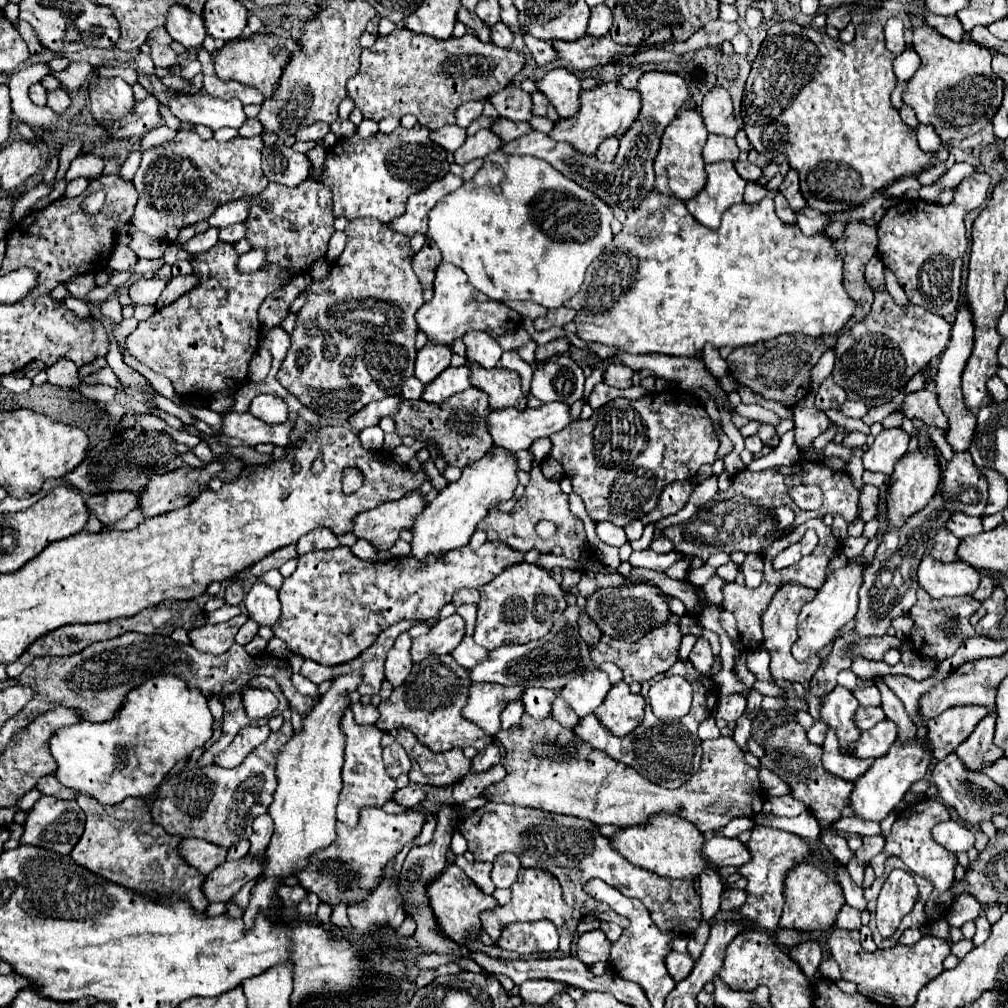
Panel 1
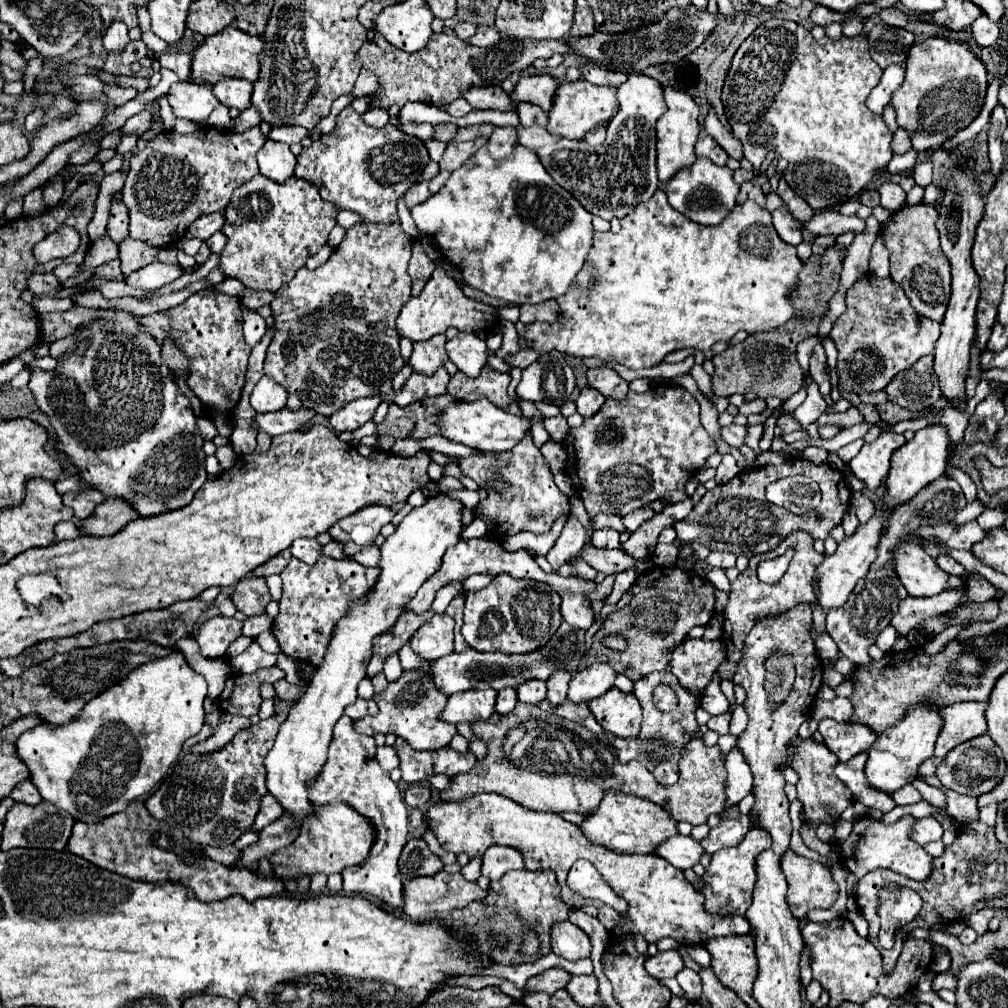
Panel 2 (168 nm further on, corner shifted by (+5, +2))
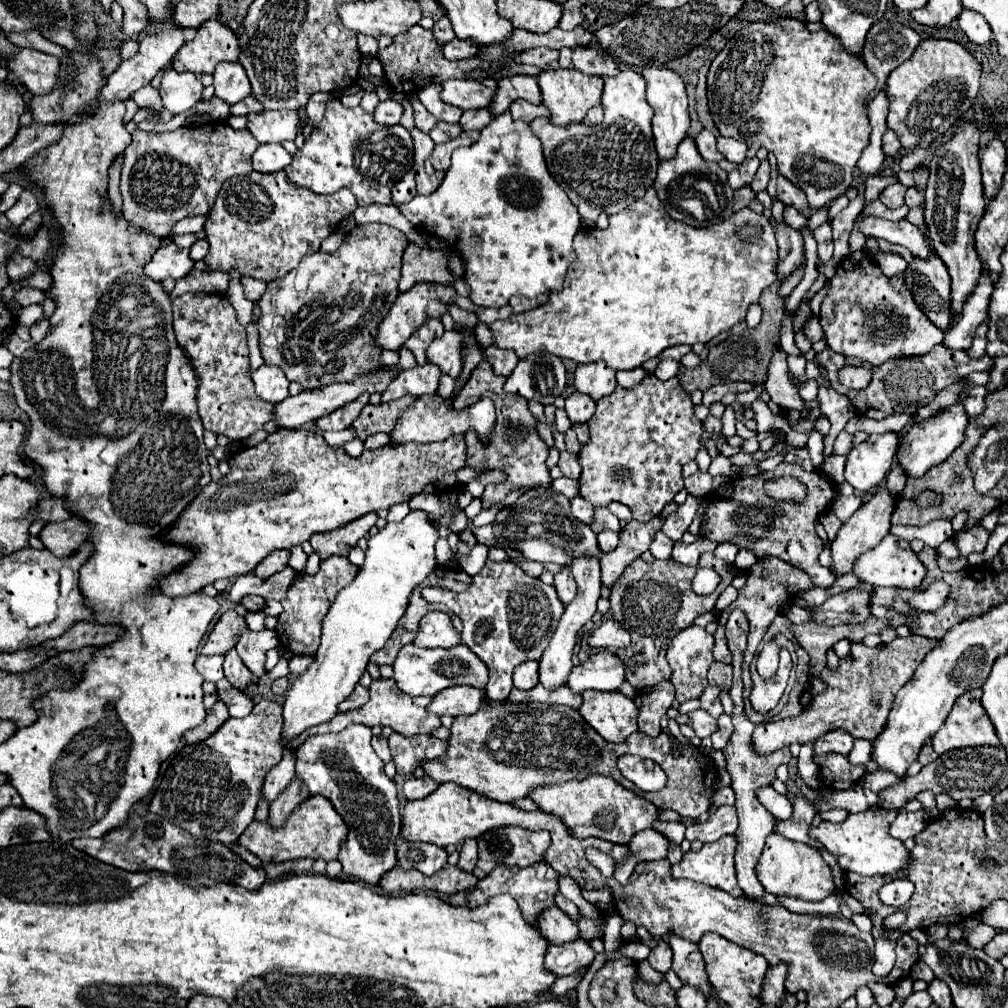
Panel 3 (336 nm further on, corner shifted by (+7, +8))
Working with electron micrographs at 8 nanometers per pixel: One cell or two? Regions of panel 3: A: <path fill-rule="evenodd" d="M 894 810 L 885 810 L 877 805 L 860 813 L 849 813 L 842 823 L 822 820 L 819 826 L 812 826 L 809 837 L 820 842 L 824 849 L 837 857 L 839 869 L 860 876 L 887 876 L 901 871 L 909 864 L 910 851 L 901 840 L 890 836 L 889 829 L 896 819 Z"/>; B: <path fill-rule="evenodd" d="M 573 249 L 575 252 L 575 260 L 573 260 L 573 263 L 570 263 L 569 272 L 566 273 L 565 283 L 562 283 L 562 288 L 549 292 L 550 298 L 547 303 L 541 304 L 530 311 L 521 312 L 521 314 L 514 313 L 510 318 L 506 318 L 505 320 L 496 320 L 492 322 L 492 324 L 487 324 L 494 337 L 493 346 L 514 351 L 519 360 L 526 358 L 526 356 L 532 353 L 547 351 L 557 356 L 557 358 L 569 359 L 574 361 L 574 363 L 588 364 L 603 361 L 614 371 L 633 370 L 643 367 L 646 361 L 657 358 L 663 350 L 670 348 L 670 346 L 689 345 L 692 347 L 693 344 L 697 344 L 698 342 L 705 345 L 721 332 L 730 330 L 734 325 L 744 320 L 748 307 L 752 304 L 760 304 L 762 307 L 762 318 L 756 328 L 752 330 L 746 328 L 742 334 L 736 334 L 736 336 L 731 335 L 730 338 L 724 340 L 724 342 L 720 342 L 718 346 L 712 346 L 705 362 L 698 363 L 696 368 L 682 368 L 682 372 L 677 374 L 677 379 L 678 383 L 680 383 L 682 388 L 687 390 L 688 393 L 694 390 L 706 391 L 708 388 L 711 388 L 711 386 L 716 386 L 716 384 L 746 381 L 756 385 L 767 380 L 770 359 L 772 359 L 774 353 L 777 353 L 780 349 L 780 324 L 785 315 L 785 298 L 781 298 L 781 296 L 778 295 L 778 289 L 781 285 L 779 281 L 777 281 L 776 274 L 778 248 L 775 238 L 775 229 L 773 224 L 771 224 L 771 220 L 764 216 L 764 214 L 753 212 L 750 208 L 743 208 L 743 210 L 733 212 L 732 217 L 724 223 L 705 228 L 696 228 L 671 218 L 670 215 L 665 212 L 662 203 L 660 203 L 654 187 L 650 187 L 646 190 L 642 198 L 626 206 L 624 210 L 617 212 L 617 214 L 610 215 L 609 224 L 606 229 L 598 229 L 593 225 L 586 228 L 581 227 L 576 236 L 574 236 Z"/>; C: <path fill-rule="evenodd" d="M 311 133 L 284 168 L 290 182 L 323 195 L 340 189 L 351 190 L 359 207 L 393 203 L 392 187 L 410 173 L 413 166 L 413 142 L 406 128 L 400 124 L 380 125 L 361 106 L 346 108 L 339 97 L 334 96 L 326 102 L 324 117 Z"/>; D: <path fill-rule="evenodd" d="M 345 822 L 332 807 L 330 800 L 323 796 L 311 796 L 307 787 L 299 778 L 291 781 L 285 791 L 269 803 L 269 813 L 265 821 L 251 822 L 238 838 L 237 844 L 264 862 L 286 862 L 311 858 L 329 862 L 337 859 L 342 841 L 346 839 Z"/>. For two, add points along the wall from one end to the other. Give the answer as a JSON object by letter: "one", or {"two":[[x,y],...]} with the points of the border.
{"A":"one","B":{"two":[[776,281],[771,283],[761,293],[757,303]]},"C":"one","D":{"two":[[310,795],[280,825],[274,826],[266,820]]}}

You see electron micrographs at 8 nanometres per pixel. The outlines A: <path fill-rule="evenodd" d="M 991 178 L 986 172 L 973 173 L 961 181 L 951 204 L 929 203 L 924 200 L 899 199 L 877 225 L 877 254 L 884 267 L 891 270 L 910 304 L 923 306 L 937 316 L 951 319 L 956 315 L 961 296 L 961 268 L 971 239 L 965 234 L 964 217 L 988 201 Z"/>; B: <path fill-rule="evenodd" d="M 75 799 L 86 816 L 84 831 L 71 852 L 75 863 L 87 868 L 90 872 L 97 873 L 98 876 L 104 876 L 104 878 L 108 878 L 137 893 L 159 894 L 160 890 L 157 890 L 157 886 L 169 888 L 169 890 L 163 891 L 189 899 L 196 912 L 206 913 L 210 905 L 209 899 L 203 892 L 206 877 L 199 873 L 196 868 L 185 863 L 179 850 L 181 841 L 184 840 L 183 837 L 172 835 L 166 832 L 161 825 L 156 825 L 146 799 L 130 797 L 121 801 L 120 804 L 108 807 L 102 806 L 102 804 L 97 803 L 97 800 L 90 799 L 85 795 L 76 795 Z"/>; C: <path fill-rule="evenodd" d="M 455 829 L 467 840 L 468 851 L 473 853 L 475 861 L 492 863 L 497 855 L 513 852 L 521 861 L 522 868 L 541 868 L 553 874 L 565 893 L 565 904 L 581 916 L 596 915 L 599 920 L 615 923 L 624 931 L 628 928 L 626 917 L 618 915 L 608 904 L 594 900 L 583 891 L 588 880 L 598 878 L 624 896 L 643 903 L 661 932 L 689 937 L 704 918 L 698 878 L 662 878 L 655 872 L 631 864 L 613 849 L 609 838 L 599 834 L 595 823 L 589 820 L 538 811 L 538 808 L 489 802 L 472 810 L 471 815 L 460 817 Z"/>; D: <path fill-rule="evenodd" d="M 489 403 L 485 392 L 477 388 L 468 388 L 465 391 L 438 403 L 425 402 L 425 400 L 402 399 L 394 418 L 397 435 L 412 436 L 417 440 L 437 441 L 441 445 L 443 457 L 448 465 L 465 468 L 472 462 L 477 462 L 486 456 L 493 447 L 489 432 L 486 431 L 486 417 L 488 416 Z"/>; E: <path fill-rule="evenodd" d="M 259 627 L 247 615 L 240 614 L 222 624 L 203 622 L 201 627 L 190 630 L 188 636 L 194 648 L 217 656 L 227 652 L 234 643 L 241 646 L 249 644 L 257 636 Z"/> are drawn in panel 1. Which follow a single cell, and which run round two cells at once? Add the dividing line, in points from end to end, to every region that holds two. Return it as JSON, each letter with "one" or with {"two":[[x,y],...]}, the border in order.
{"A":"one","B":"one","C":"one","D":"one","E":{"two":[[249,620],[234,635],[235,642]]}}

